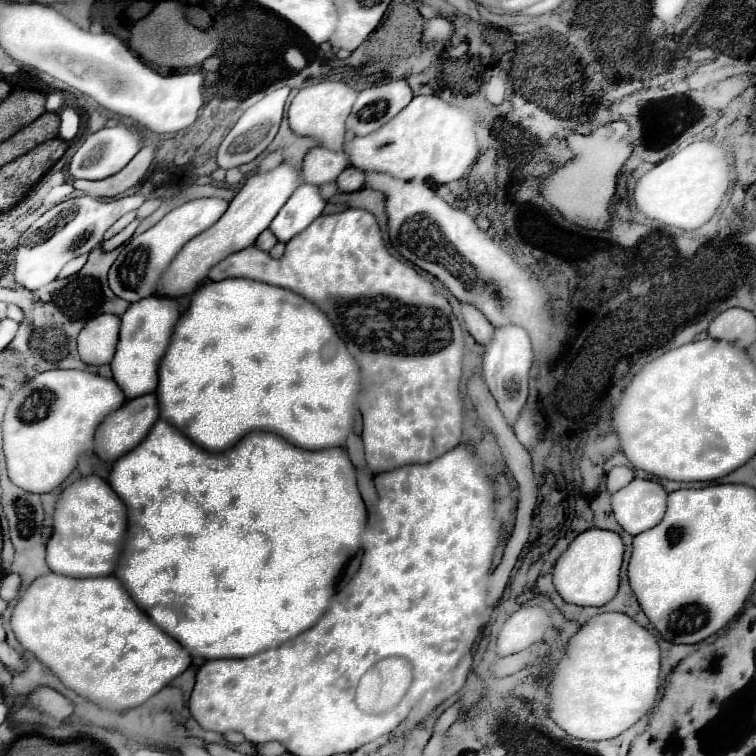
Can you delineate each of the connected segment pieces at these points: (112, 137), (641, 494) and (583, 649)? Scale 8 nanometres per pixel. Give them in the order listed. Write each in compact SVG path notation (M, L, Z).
M122 123L114 125L114 127L104 127L86 137L86 141L74 153L68 171L74 179L94 179L94 181L106 179L106 177L122 171L122 167L126 167L130 163L130 159L134 159L134 155L142 149L142 145L144 145L144 139L142 139L140 131L136 131L136 129L130 129Z
M634 479L612 495L612 509L624 531L638 535L662 521L666 499L668 491L658 481Z
M624 613L592 617L570 639L552 683L548 711L568 735L586 741L614 739L638 723L656 705L660 689L658 639Z

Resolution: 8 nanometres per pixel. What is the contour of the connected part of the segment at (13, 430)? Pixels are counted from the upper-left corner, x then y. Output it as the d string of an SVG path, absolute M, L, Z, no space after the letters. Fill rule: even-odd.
M56 369L44 371L30 379L10 401L4 417L4 453L8 475L14 485L22 487L30 493L50 493L74 471L78 463L78 455L94 449L94 431L98 423L114 411L114 407L122 407L126 397L118 391L118 383L114 379L100 377L98 373L80 371L80 369Z

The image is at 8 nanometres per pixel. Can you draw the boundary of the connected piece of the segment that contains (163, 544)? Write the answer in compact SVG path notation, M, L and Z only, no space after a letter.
M160 419L148 433L148 437L130 453L122 455L108 477L110 487L118 493L118 497L128 507L128 535L124 543L124 551L120 557L120 565L116 569L116 577L124 583L126 591L132 595L132 599L138 603L138 607L154 619L162 631L166 631L170 637L174 637L178 643L182 643L184 649L190 651L192 657L204 657L204 659L224 659L224 657L252 657L260 651L280 647L282 643L298 637L300 633L314 627L320 617L326 613L330 599L336 593L336 579L342 571L342 567L358 553L362 545L362 531L366 529L366 507L362 501L362 495L358 491L356 479L350 481L334 481L334 483L302 483L302 491L292 487L292 493L288 491L272 491L258 499L258 495L240 495L238 493L238 443L226 451L210 453L202 447L196 447L192 439L186 439L172 423L166 423L166 419Z

